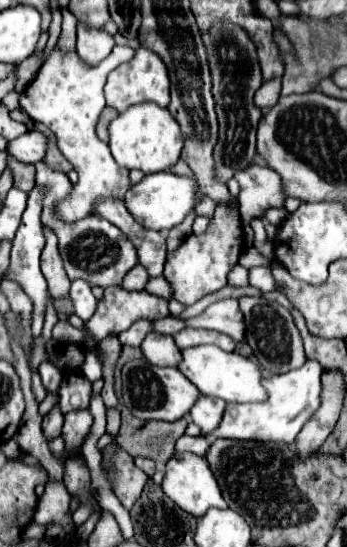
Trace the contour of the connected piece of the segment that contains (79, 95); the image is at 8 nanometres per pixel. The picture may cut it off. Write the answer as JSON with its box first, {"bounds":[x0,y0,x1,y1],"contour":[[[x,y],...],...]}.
{"bounds":[20,45,134,221],"contour":[[[116,45],[112,53],[98,65],[88,67],[80,61],[76,53],[60,53],[56,47],[52,55],[46,59],[46,63],[40,67],[36,79],[26,87],[26,91],[20,97],[20,107],[34,119],[44,123],[58,141],[58,149],[62,155],[72,163],[72,167],[78,171],[78,187],[74,185],[68,199],[58,203],[58,217],[62,221],[76,221],[90,213],[94,213],[94,201],[98,197],[124,197],[124,193],[130,189],[128,181],[128,169],[118,167],[114,161],[108,143],[100,141],[96,135],[96,123],[106,107],[104,101],[104,85],[108,79],[108,73],[114,71],[120,63],[130,61],[134,57],[134,49]]]}

